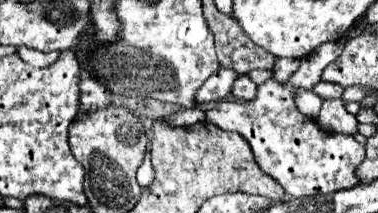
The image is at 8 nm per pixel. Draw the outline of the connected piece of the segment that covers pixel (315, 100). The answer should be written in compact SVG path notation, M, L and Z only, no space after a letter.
M299 92L297 96L295 96L297 100L297 108L305 114L305 116L309 116L309 118L317 118L317 112L319 112L319 108L321 108L321 98L315 94L315 92Z

